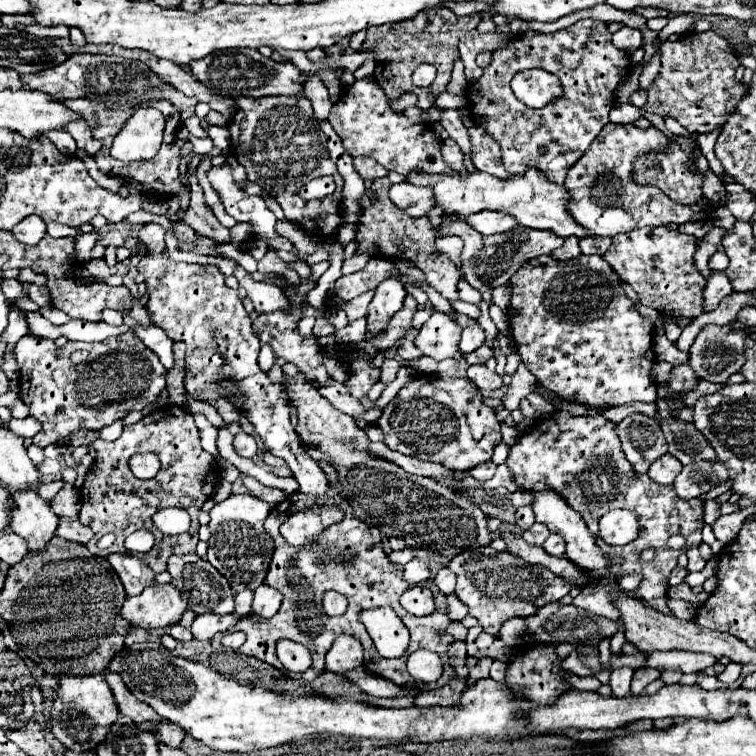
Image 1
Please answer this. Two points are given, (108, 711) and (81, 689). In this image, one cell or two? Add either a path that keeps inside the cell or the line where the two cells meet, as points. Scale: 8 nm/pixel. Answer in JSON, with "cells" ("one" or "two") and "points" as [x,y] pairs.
{"cells":"one","points":[[96,702]]}

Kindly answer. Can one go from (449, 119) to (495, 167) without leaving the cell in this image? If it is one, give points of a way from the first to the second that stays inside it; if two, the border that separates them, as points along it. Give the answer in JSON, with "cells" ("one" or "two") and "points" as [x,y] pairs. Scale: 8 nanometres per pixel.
{"cells":"two","points":[[469,125],[468,130],[470,140],[472,143],[472,158]]}

